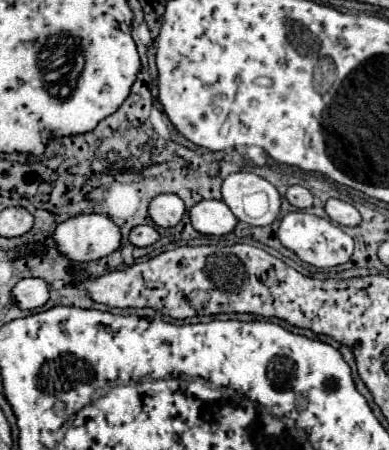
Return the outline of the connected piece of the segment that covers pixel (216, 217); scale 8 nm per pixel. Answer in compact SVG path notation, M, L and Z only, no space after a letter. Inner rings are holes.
M201 200L191 208L191 224L207 236L223 236L235 230L237 218L223 200Z

